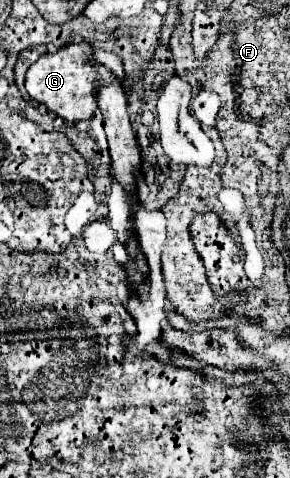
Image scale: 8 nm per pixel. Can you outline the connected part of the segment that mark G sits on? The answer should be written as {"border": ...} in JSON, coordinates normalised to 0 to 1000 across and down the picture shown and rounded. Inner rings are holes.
{"border":[[[300,88],[231,92],[203,100],[190,113],[148,113],[121,134],[100,138],[86,159],[93,197],[162,222],[169,234],[210,243],[224,255],[266,255],[314,247],[334,226],[334,176],[362,176],[362,159],[328,146],[314,96]]]}

